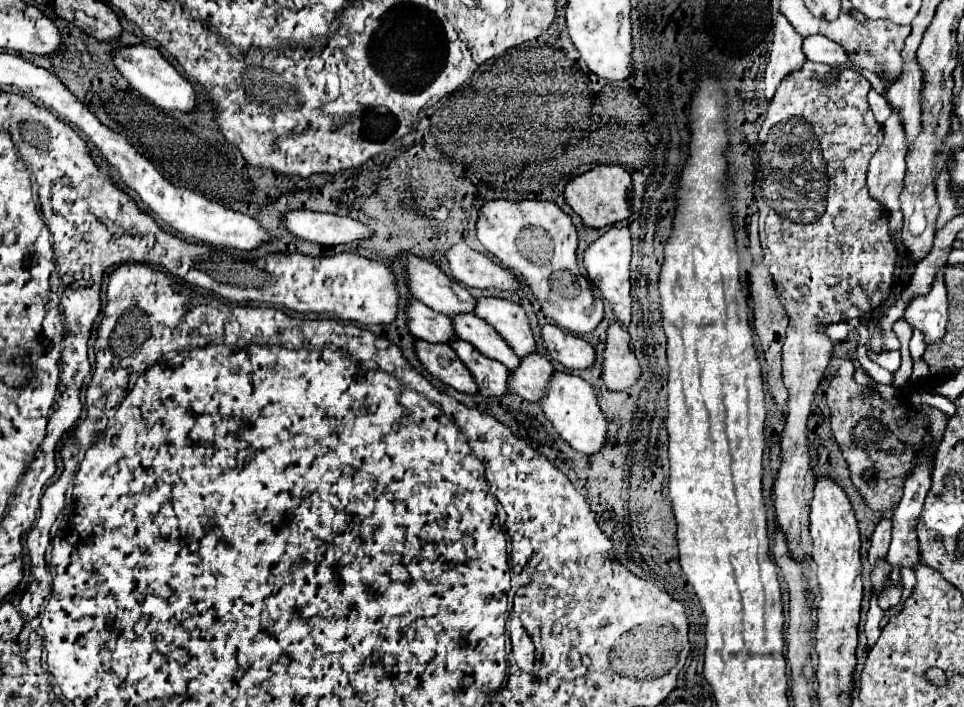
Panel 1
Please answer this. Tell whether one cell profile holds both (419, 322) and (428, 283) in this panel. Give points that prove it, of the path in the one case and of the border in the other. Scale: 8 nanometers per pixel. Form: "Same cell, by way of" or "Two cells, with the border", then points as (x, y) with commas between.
Two cells, with the border (414, 300), (421, 301), (425, 306), (428, 306), (430, 309), (432, 309), (432, 311), (437, 311), (442, 315), (447, 315), (448, 317), (452, 318)

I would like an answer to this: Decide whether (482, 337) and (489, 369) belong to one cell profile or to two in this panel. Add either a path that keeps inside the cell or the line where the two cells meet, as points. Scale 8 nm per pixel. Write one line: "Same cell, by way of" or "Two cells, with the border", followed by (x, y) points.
Two cells, with the border (457, 338), (468, 342), (482, 355), (503, 363), (511, 372)

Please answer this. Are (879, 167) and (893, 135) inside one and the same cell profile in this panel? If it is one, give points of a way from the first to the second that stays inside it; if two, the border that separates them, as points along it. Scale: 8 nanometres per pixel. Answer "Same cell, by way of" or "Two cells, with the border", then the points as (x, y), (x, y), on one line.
Same cell, by way of (887, 155)

